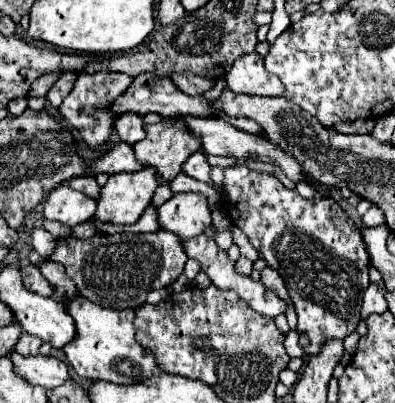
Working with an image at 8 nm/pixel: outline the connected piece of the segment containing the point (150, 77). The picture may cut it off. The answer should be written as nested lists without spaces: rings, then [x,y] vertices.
[[[144,72],[140,76],[134,78],[134,82],[128,86],[128,90],[114,100],[112,104],[112,112],[116,116],[126,114],[126,112],[134,112],[134,114],[148,114],[148,112],[156,112],[162,118],[170,118],[174,114],[192,114],[192,116],[212,116],[210,110],[210,102],[204,100],[204,96],[186,96],[184,92],[180,92],[174,82],[168,76],[154,76],[154,72]]]

